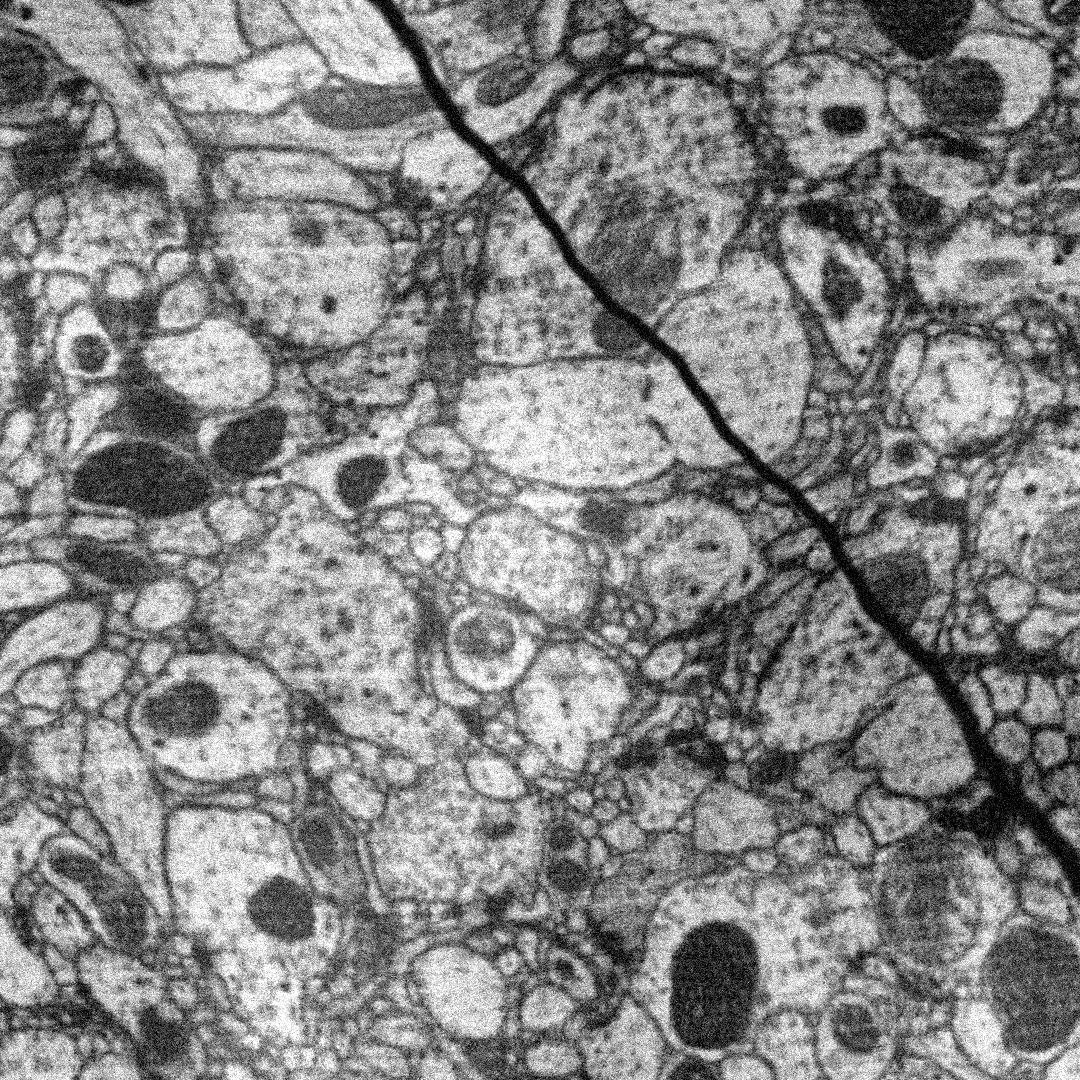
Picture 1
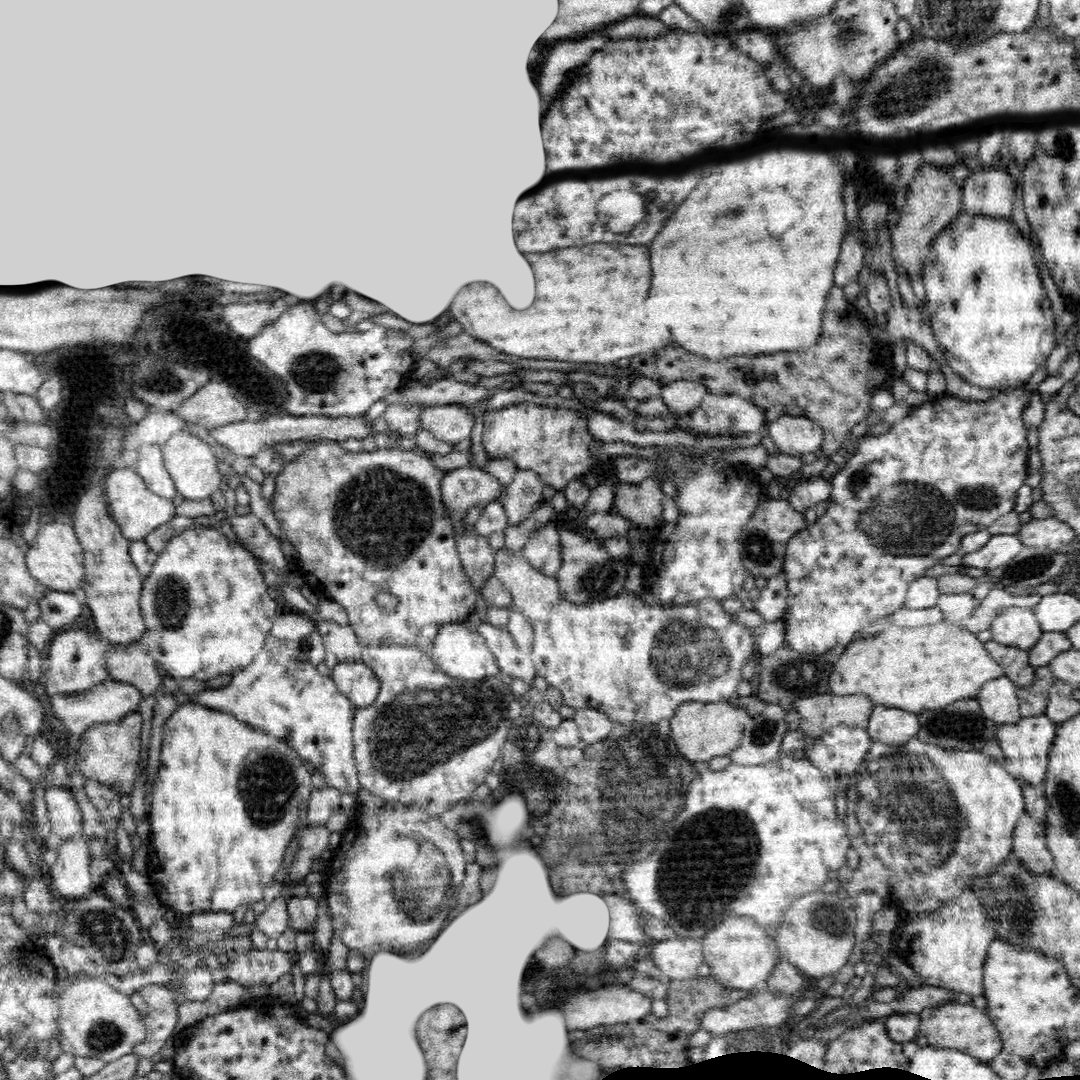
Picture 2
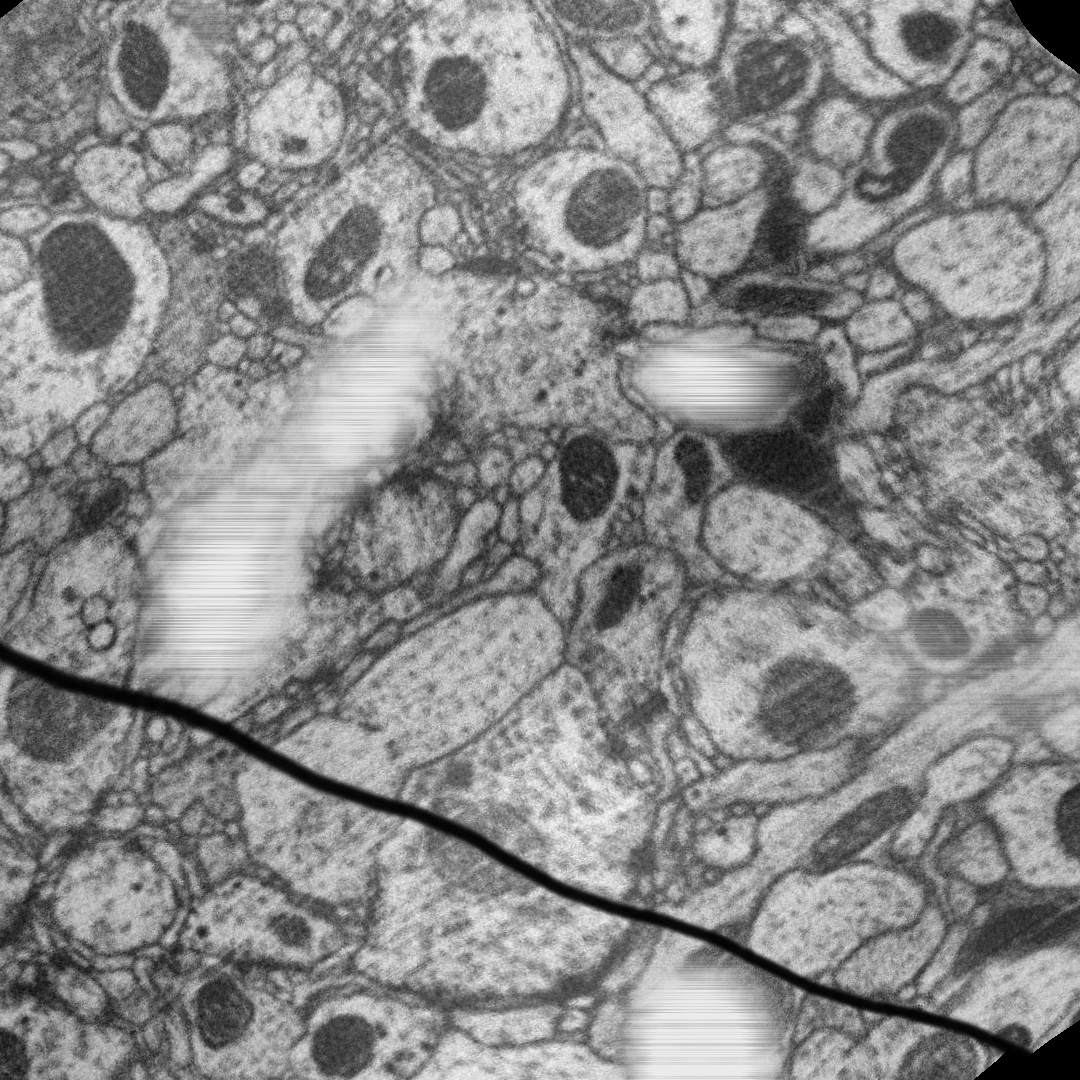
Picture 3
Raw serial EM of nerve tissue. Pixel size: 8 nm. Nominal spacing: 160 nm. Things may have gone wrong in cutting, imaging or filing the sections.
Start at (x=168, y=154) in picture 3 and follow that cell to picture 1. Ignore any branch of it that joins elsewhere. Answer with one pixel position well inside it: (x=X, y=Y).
(x=554, y=1058)

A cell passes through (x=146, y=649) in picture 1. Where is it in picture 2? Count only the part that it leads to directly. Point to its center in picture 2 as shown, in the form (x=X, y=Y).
(x=151, y=467)

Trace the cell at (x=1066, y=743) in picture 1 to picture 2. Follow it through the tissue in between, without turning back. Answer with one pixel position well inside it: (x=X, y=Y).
(x=1072, y=667)

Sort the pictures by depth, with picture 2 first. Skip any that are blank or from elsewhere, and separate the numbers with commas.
2, 3, 1

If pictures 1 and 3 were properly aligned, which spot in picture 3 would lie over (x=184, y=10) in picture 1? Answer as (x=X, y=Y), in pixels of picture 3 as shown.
(x=1022, y=811)

